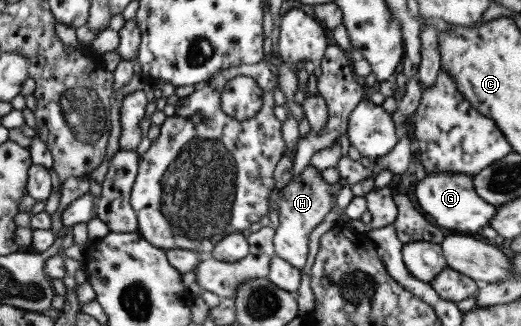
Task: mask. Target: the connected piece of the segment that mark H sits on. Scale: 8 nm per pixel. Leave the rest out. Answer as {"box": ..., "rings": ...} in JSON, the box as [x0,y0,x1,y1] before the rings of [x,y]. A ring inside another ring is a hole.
{"box":[272,166,341,269],"rings":[[[307,166],[301,176],[292,176],[291,180],[279,189],[282,194],[278,198],[278,226],[272,236],[273,252],[289,263],[293,268],[301,269],[305,264],[309,232],[321,222],[325,214],[331,212],[332,198],[339,192],[341,184],[324,182],[315,168]]]}

